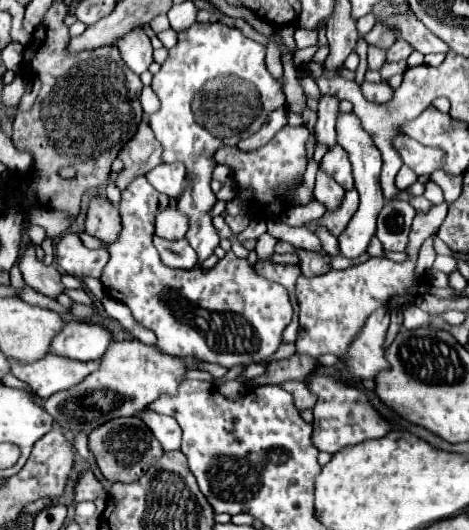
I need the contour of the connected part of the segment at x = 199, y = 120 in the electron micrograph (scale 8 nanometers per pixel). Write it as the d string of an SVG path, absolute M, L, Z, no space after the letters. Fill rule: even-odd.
M195 23L191 29L179 33L179 41L173 49L169 49L167 61L161 65L161 71L153 75L153 91L157 93L161 101L161 109L153 115L149 115L149 127L155 133L155 139L163 147L163 161L173 163L181 161L187 167L189 175L189 187L179 197L177 207L189 217L189 231L187 241L197 253L197 263L201 265L209 255L213 255L215 247L219 245L219 235L211 223L211 209L215 205L215 195L209 187L211 173L217 165L213 153L219 147L235 145L241 137L255 133L265 123L267 115L285 105L285 95L281 85L271 77L271 73L265 67L265 47L257 41L245 37L239 29L227 27L223 23Z

